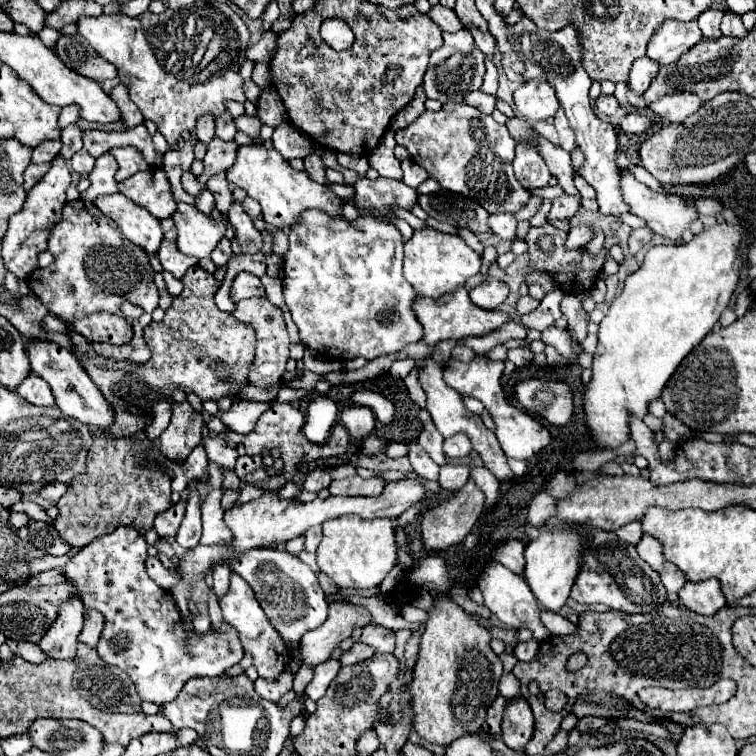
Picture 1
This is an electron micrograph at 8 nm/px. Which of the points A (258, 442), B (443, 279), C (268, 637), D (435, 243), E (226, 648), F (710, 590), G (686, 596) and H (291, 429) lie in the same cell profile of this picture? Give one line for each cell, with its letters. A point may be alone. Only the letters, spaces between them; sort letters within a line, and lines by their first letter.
A H
B D
C
E
F G

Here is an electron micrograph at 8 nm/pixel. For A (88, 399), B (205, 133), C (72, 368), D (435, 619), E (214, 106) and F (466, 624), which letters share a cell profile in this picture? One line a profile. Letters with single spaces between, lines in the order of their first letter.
A C
B
D F
E

